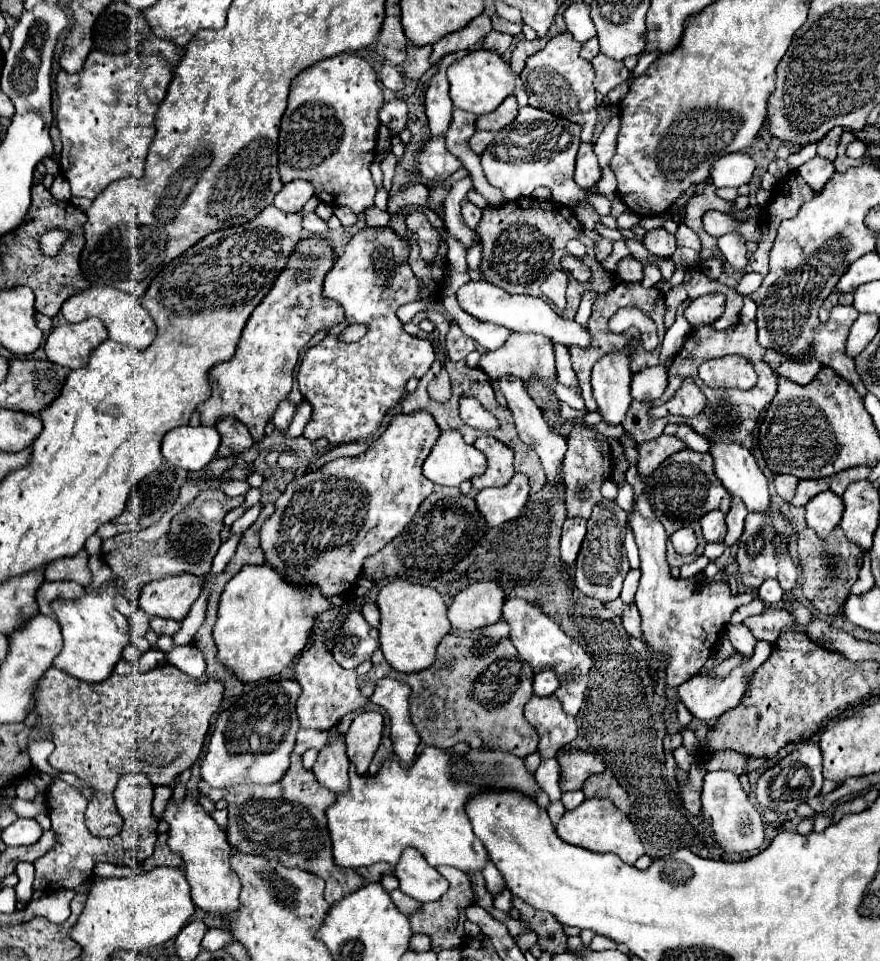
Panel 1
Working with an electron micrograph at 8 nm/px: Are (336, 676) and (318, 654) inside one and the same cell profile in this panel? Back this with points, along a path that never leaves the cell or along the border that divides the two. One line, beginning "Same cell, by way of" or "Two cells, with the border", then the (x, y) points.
Same cell, by way of (322, 669)

